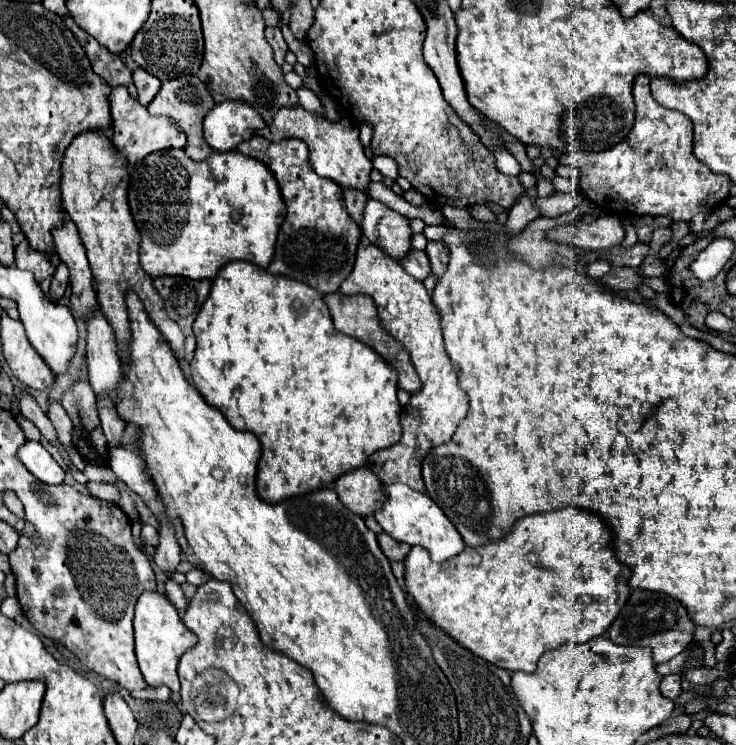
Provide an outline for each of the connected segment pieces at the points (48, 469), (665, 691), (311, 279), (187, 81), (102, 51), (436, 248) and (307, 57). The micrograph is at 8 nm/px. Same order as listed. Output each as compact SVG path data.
M25 442L19 450L19 460L25 464L25 468L41 482L45 484L61 484L65 478L63 468L53 460L53 456L39 444L39 442Z
M669 674L661 680L661 694L677 700L677 696L681 694L681 674Z
M255 134L251 140L239 144L237 150L269 166L287 206L287 216L275 244L275 258L267 270L293 280L301 280L321 294L337 292L339 284L353 270L355 252L361 238L359 224L349 216L345 208L341 188L329 178L317 176L313 172L309 164L309 150L303 140L289 138L281 142L269 142Z
M185 76L185 78L165 80L161 84L159 94L147 106L147 110L153 116L169 116L169 118L173 118L183 128L183 132L187 134L187 146L185 146L187 156L193 158L193 160L203 160L213 152L213 148L203 138L203 118L213 106L215 106L213 98L211 98L209 90L205 88L205 84L197 76Z
M65 16L65 24L77 36L81 46L85 48L93 72L99 74L109 86L119 86L119 84L127 86L129 94L133 98L137 98L137 90L135 90L135 84L131 78L131 70L121 62L121 58L117 54L111 54L107 48L103 48L93 36L85 34L85 30L81 26L77 26L77 22L71 16Z
M429 242L425 248L429 262L431 262L431 272L435 276L441 276L447 268L447 260L449 260L449 250L443 242Z
M281 24L281 32L283 32L283 38L285 38L289 50L297 56L297 62L301 62L303 66L311 68L311 66L313 66L313 50L307 46L307 42L297 40L297 38L291 34L291 30L289 30L287 24Z

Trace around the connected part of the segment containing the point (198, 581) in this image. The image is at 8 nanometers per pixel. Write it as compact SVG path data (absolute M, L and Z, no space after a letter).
M197 568L189 570L185 576L187 576L187 582L189 582L189 584L195 584L195 586L201 586L201 584L205 584L205 582L211 578L207 572L197 570Z

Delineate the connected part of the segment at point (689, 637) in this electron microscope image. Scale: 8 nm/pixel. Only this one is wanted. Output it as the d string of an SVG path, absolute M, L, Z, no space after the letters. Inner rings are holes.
M633 590L625 608L607 630L607 638L623 646L649 646L653 650L653 660L661 664L675 658L689 644L693 644L695 628L697 626L693 626L693 620L689 620L687 608L677 602L677 598L671 598L667 594Z

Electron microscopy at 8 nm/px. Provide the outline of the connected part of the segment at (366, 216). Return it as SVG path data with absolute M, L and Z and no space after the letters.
M369 198L365 204L361 230L371 244L395 260L401 260L411 250L413 230L409 220L375 198Z

